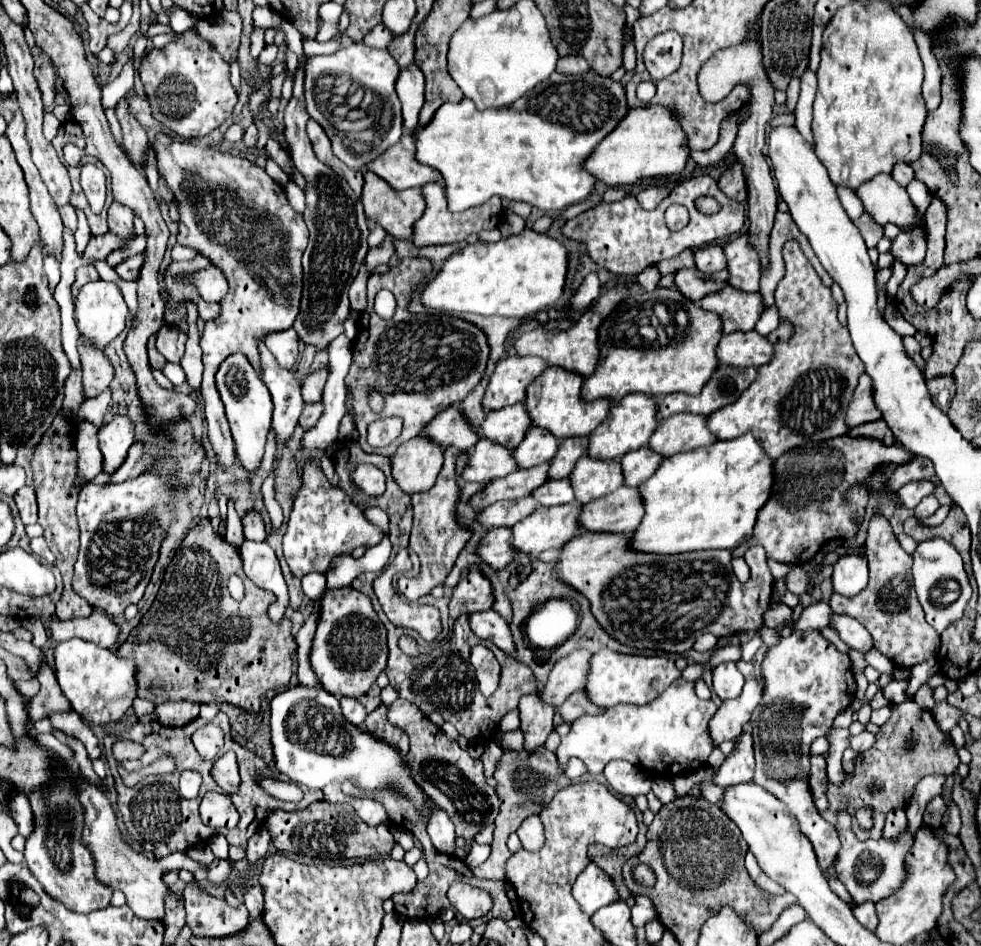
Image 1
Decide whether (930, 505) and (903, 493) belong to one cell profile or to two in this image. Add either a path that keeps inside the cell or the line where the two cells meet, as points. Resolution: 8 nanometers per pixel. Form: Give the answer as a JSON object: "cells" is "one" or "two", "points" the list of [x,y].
{"cells":"two","points":[[914,510],[915,507],[917,507],[917,505],[921,502],[921,499],[923,499],[923,497],[933,494]]}

